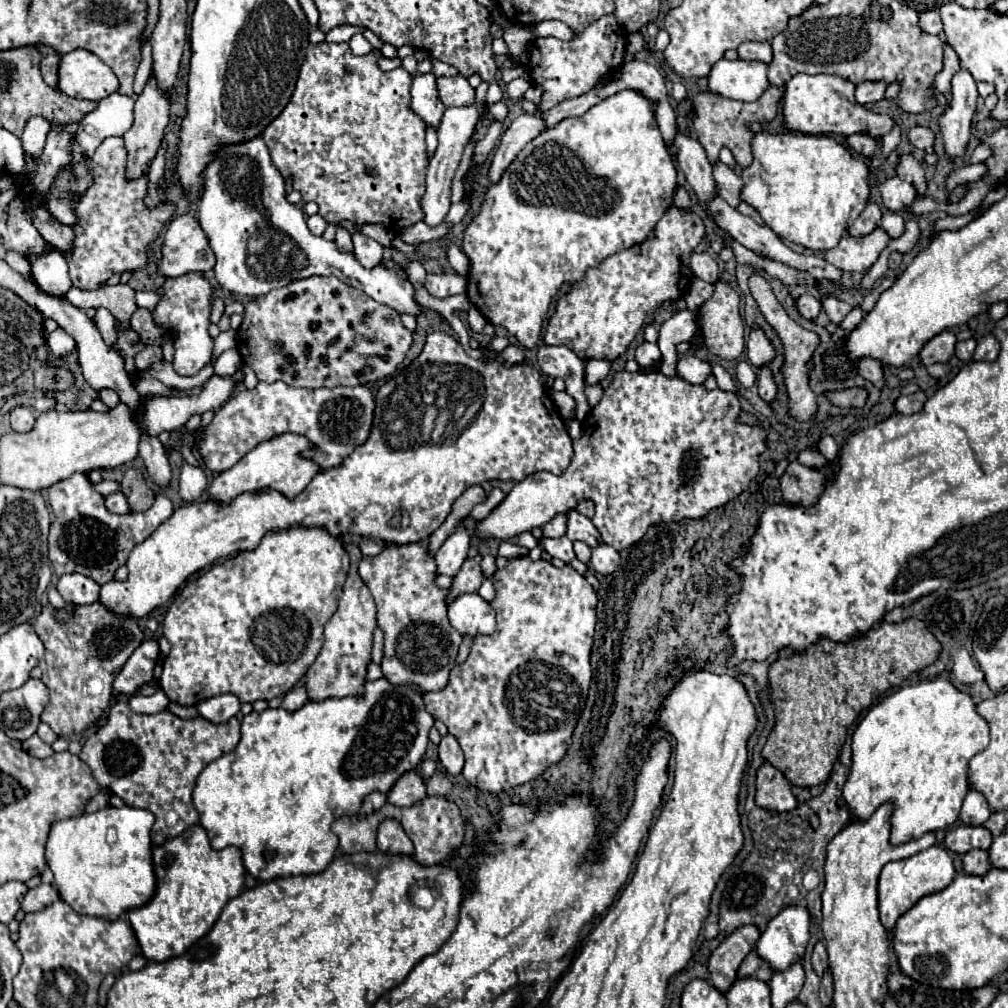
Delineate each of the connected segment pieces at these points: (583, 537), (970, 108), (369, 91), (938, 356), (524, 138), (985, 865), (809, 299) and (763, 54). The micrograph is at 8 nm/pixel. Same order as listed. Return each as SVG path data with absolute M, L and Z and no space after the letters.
M575 510L569 512L567 538L573 540L573 542L575 542L575 540L581 540L581 542L585 542L585 544L591 546L591 548L603 544L601 534L599 534L599 530L595 528L595 524L593 524L587 516L583 516L583 514L575 512Z
M967 70L955 72L951 80L951 106L939 116L939 128L949 160L961 158L971 138L971 118L977 102L977 84Z
M347 42L311 44L291 102L261 136L283 178L293 180L293 190L301 192L303 202L317 202L319 214L329 224L351 220L357 224L381 224L389 232L401 232L423 220L423 178L429 162L425 124L411 110L411 76L407 70L383 72L377 64L379 58L379 50L353 56Z
M945 330L945 332L937 334L919 352L921 362L925 366L931 366L935 362L947 362L955 352L955 342L957 342L957 338L955 338L955 334L951 330Z
M541 110L537 114L533 114L533 116L523 114L523 116L515 118L509 124L505 134L501 136L499 146L493 152L493 162L489 166L489 182L491 184L499 182L499 178L507 170L507 166L515 160L515 156L523 150L523 146L545 130L541 114L543 114Z
M969 850L963 856L963 870L967 874L987 874L991 868L985 850Z
M811 294L799 296L799 298L795 300L795 306L797 306L799 314L801 314L803 318L807 318L807 320L815 320L817 314L821 312L821 300L817 300L817 298L811 296Z
M745 42L737 48L741 60L759 60L769 64L771 62L771 46L767 42Z

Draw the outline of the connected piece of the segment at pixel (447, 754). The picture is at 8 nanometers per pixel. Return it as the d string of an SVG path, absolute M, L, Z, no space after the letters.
M447 734L447 736L441 738L439 760L441 760L441 764L445 766L445 770L449 774L461 774L463 764L465 764L465 758L463 758L463 752L461 752L459 742L451 734Z

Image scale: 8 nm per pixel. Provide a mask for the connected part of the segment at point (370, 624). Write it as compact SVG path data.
M345 542L345 548L351 556L351 570L347 582L343 584L343 594L339 598L337 612L325 626L325 642L317 656L317 660L307 670L307 694L311 700L325 698L343 698L343 696L359 696L363 692L363 682L367 676L367 664L371 662L371 640L373 630L377 626L377 610L373 596L365 582L359 578L359 562L363 558L359 546Z

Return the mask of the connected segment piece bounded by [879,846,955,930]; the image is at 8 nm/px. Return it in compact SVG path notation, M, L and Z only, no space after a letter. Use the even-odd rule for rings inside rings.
M931 846L911 858L905 860L897 860L897 862L889 862L883 866L881 874L879 874L879 916L881 916L881 924L887 930L893 930L897 920L923 896L941 892L943 888L947 888L951 884L951 880L955 878L955 868L953 868L953 858L949 856L949 852L941 846Z

